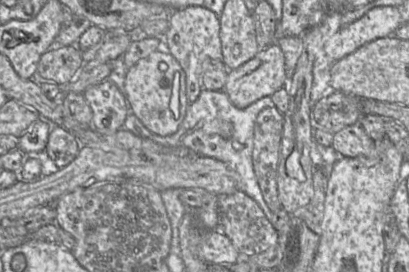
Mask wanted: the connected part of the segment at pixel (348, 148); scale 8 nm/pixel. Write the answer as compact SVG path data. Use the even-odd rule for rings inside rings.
M360 125L347 126L333 135L333 148L343 157L377 160L378 147Z

